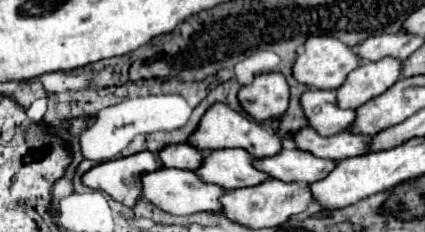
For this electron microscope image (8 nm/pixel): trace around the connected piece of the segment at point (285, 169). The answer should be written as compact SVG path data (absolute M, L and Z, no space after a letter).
M287 146L285 152L281 152L281 156L261 158L261 168L265 168L269 176L285 182L313 184L323 180L335 166L335 160L317 158L311 152L299 150L295 146Z

